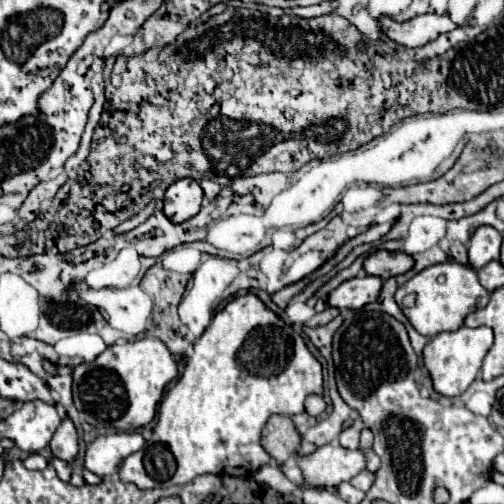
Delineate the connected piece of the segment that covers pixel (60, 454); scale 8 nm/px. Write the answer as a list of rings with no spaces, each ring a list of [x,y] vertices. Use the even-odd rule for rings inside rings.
[[[64,418],[60,428],[54,432],[54,438],[50,442],[50,450],[54,458],[60,458],[68,464],[72,464],[78,456],[78,436],[76,428],[70,418]]]

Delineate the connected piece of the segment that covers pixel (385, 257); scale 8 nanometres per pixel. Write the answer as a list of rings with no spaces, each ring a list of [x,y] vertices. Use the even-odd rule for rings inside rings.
[[[378,250],[374,254],[370,254],[364,260],[364,270],[370,276],[378,276],[378,278],[392,278],[398,274],[408,272],[414,266],[414,260],[404,254],[404,252],[388,252],[388,250]]]

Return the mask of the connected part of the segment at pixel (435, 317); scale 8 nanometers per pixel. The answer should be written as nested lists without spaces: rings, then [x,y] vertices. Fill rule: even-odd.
[[[458,262],[434,264],[418,272],[414,278],[410,278],[404,286],[398,288],[396,302],[402,302],[406,294],[416,294],[416,304],[414,308],[402,308],[402,312],[408,318],[408,322],[416,328],[416,332],[420,332],[426,338],[432,338],[440,332],[458,330],[470,312],[484,308],[490,300],[490,292],[480,286],[476,270]]]

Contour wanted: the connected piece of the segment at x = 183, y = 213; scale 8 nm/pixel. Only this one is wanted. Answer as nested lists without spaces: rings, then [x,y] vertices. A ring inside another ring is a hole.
[[[192,178],[178,180],[166,190],[164,214],[174,224],[186,222],[194,214],[198,214],[202,198],[204,198],[204,192],[196,180],[192,180]]]

